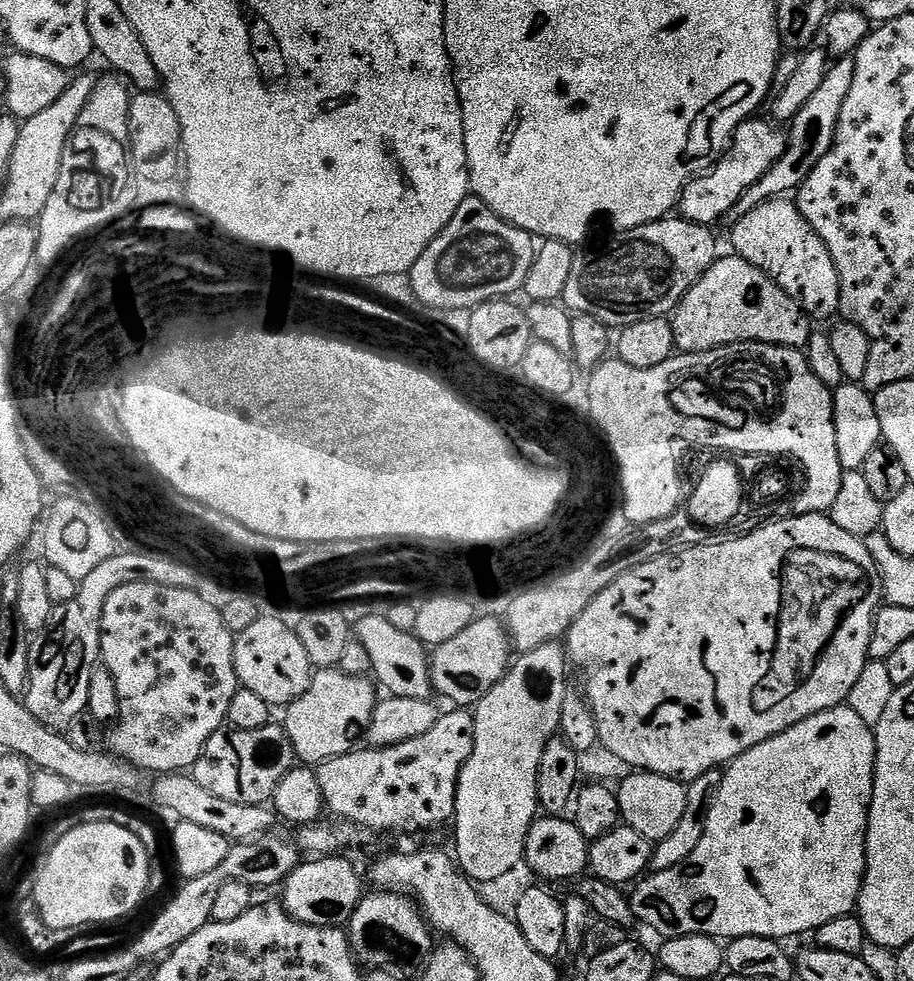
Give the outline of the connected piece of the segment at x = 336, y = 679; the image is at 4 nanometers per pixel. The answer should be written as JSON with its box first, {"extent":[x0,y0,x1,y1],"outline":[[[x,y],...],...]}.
{"extent":[283,667,378,766],"outline":[[[339,667],[322,668],[312,673],[312,681],[298,699],[283,709],[284,733],[290,738],[297,761],[308,766],[319,766],[324,761],[353,751],[356,739],[363,737],[378,703],[378,688],[371,679],[351,676]]]}

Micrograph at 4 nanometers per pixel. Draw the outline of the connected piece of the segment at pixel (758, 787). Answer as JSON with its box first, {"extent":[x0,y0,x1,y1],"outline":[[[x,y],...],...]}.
{"extent":[630,706,876,942],"outline":[[[846,706],[831,708],[814,714],[790,726],[790,730],[746,750],[746,754],[733,760],[723,769],[723,773],[722,782],[718,786],[716,795],[711,799],[712,805],[704,823],[702,842],[698,842],[694,854],[690,854],[686,862],[670,870],[652,872],[635,881],[631,889],[633,892],[630,892],[630,903],[637,921],[641,925],[644,923],[646,927],[653,928],[660,938],[702,934],[715,936],[724,942],[737,940],[743,936],[761,936],[784,942],[787,941],[787,936],[804,936],[807,932],[808,935],[814,934],[819,928],[826,926],[826,922],[834,922],[843,916],[853,915],[860,902],[860,891],[866,870],[868,815],[876,777],[876,733],[873,725],[862,722],[862,718],[858,718],[858,714],[854,714],[854,710]]]}

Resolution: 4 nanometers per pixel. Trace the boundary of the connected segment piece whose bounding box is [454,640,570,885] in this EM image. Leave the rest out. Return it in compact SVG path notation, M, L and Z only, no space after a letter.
M551 640L538 646L538 650L519 653L511 661L507 674L474 705L474 750L466 766L462 766L456 791L454 859L460 871L477 885L509 873L524 859L527 830L538 816L538 762L542 762L546 742L559 733L562 702L570 695L568 672L570 661L565 645L560 640Z

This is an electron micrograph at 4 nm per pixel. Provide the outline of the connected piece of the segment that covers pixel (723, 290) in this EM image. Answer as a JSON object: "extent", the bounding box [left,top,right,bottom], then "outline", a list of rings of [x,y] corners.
{"extent":[670,254,814,353],"outline":[[[735,254],[721,255],[680,299],[670,319],[681,353],[709,352],[727,344],[762,342],[803,349],[814,331],[808,313],[758,266]]]}

